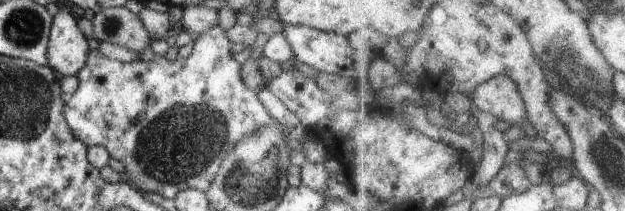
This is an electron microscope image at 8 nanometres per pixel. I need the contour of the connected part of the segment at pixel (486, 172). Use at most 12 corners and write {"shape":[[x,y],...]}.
{"shape":[[476,109],[486,148],[472,182],[488,186],[504,169],[510,142],[496,115]]}

